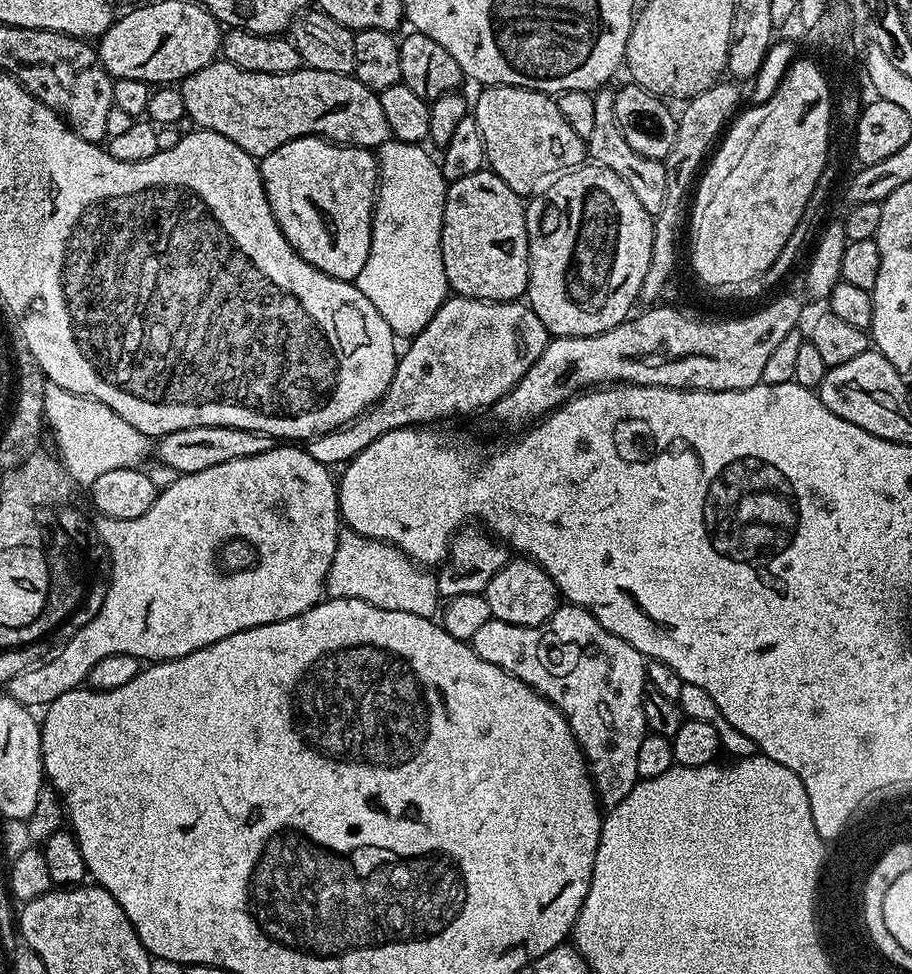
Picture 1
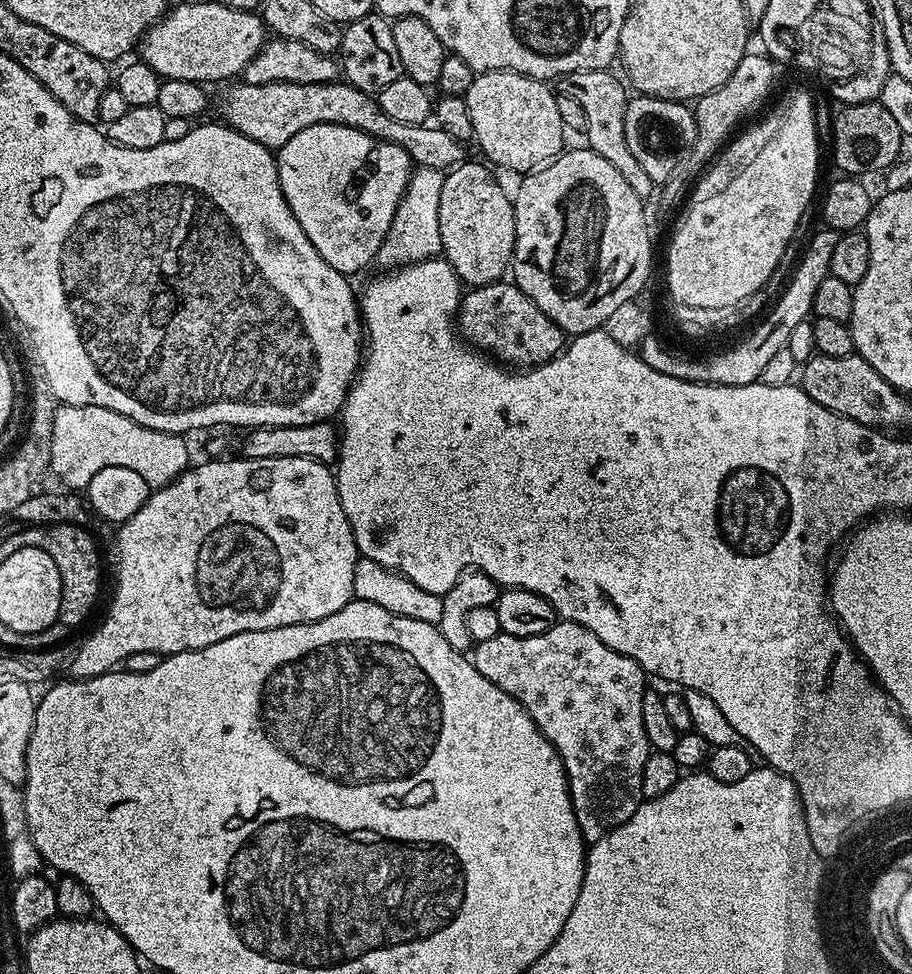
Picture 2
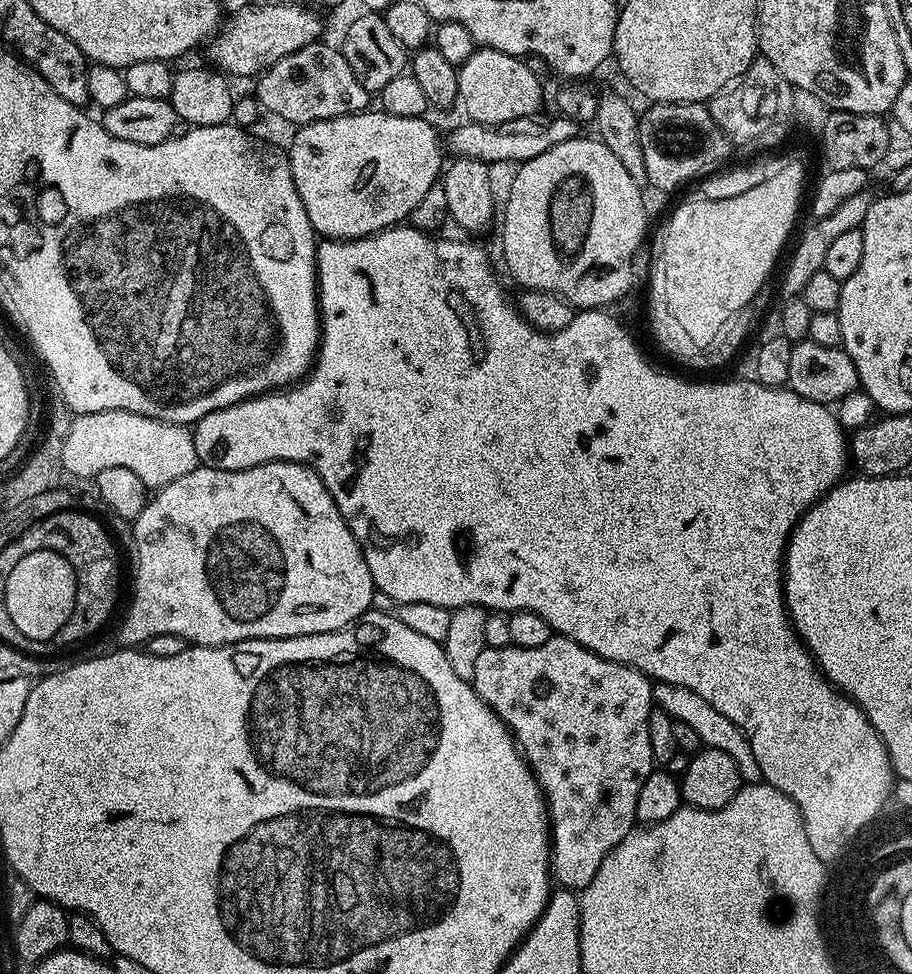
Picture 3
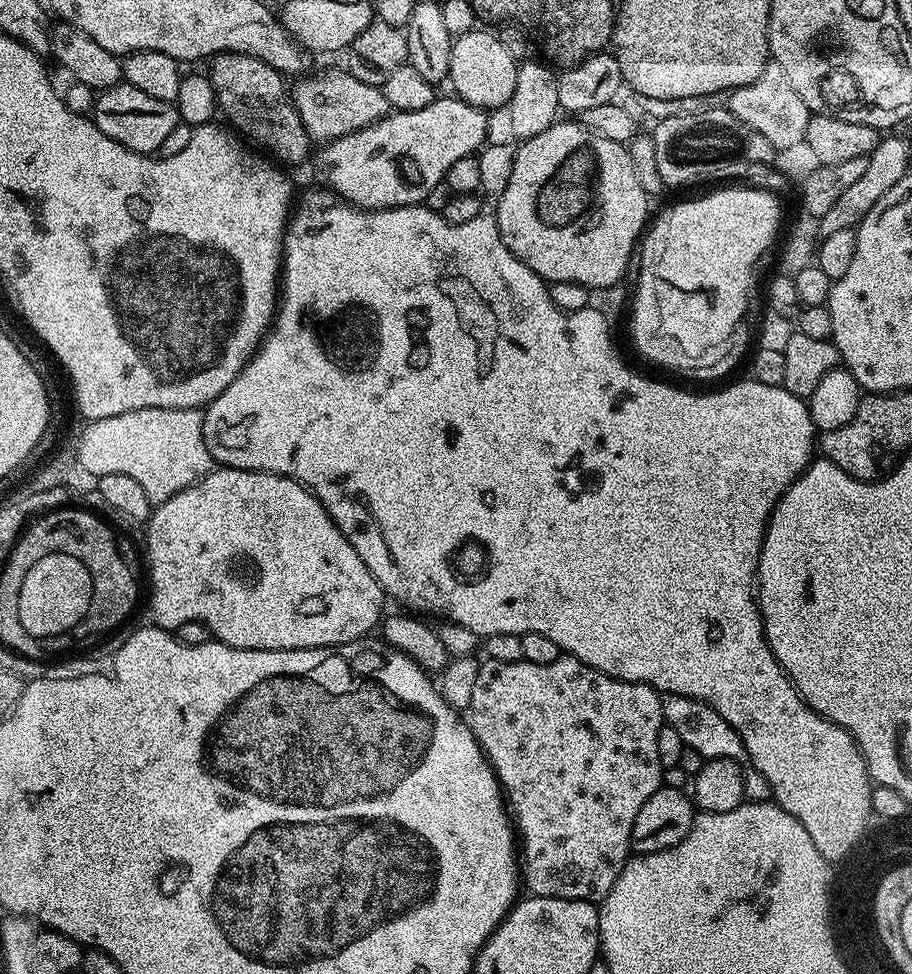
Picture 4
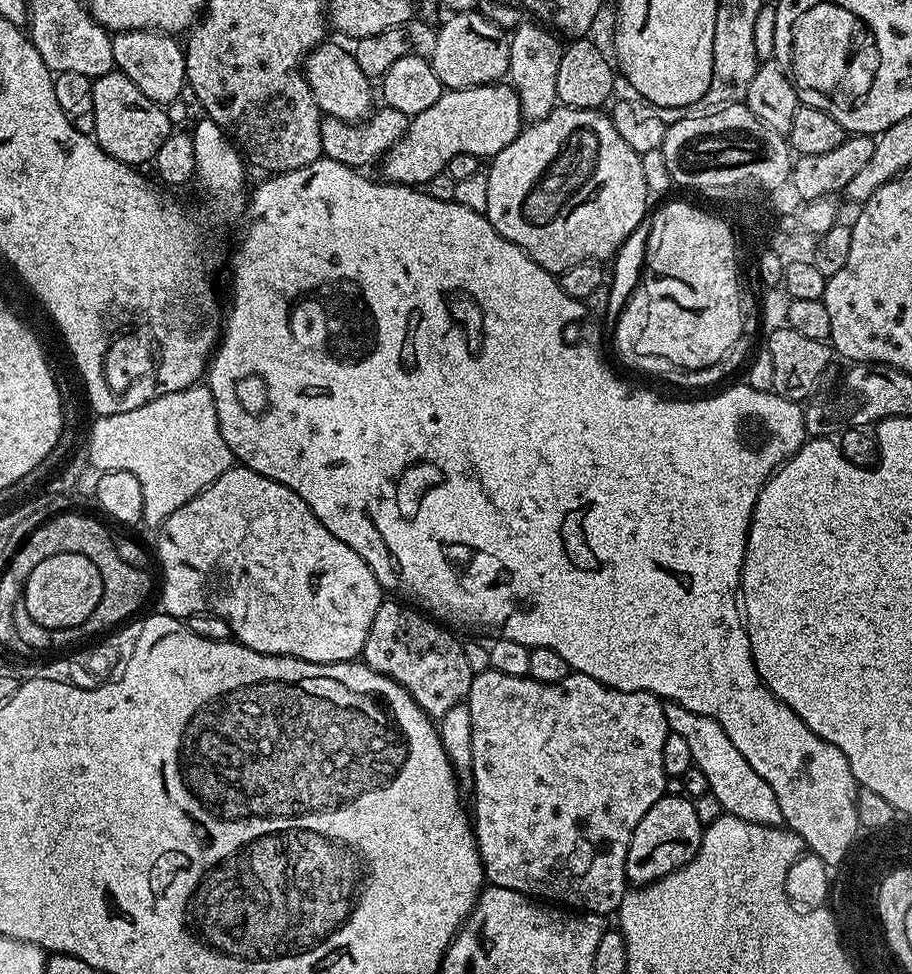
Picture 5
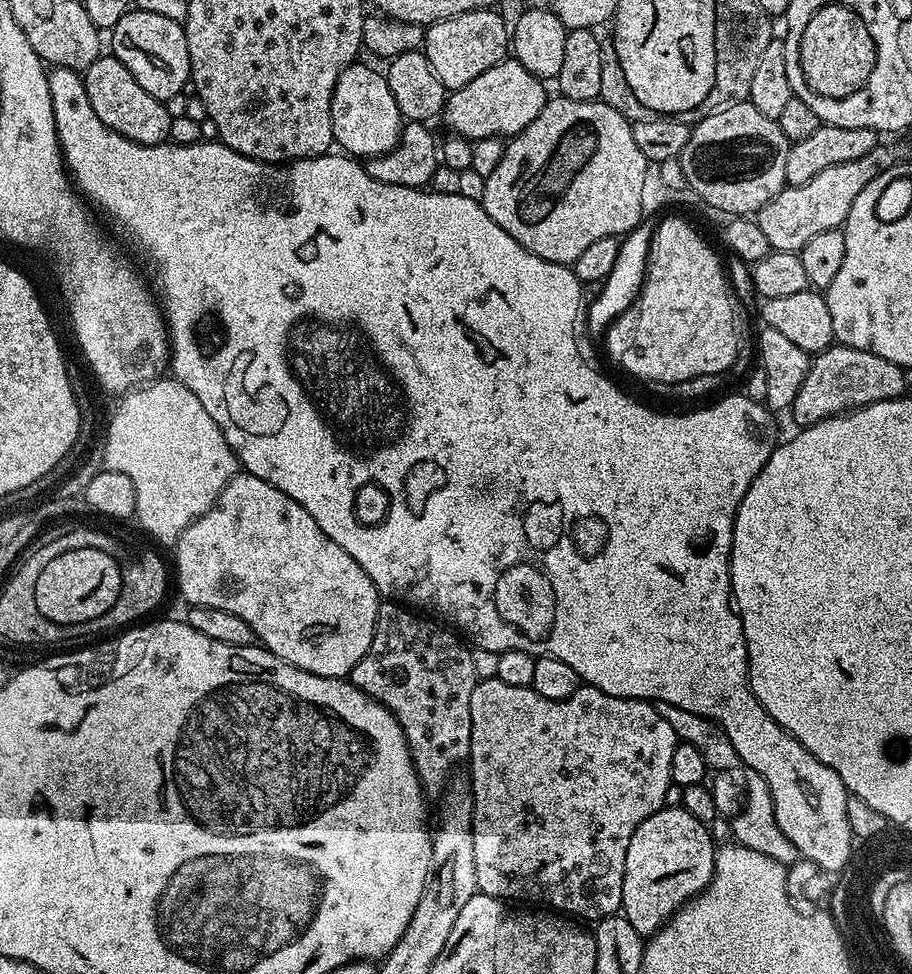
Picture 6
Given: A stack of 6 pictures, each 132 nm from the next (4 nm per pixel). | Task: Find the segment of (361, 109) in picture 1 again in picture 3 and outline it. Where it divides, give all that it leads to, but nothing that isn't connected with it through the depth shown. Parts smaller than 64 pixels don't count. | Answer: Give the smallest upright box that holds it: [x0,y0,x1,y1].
[446,114,581,166]

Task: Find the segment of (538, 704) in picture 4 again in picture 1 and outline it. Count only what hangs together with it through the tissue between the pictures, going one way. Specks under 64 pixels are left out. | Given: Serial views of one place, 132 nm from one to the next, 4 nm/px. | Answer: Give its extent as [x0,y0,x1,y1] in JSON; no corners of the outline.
[470,602,646,809]

